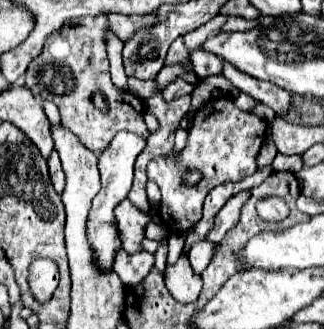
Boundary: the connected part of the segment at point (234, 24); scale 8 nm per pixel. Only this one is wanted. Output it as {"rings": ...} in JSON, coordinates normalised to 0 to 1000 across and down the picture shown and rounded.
{"rings":[[[701,55],[701,67],[682,79],[682,91],[725,91],[725,97],[756,97],[775,91],[793,73],[793,61],[750,61],[750,55]]]}

